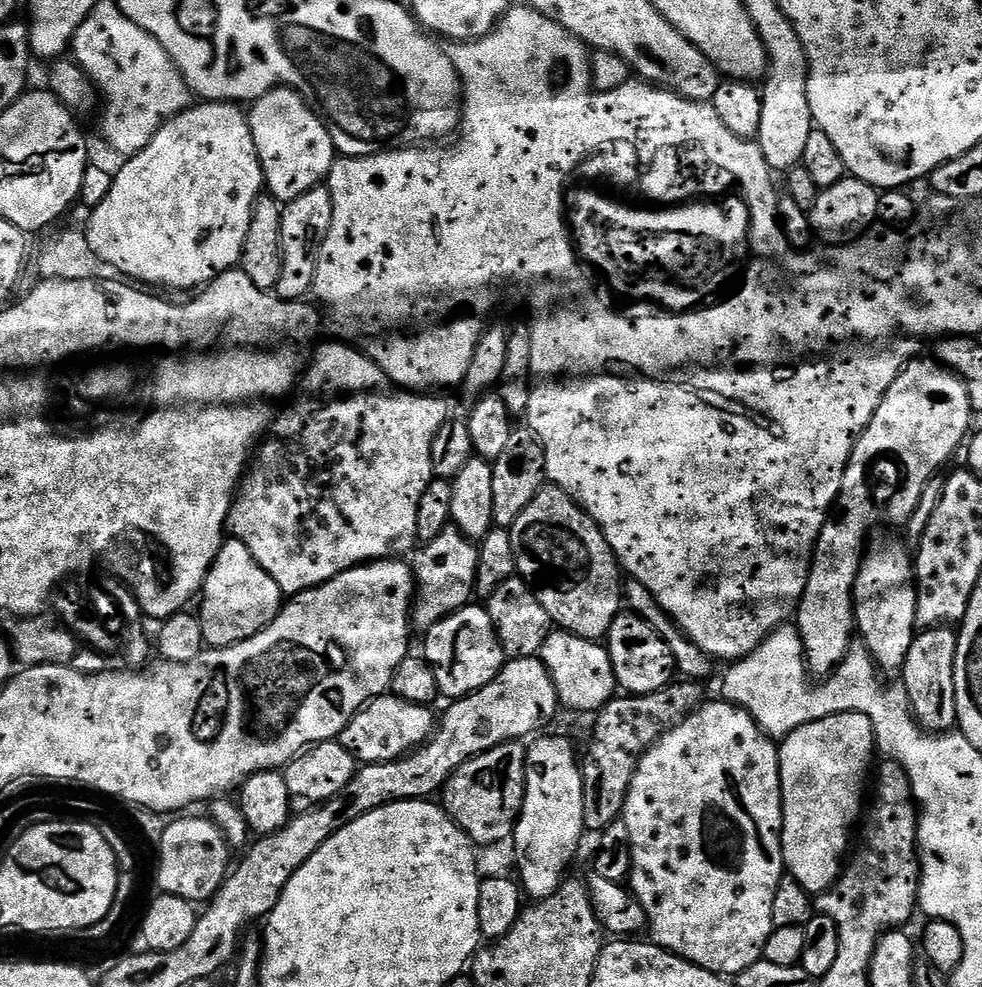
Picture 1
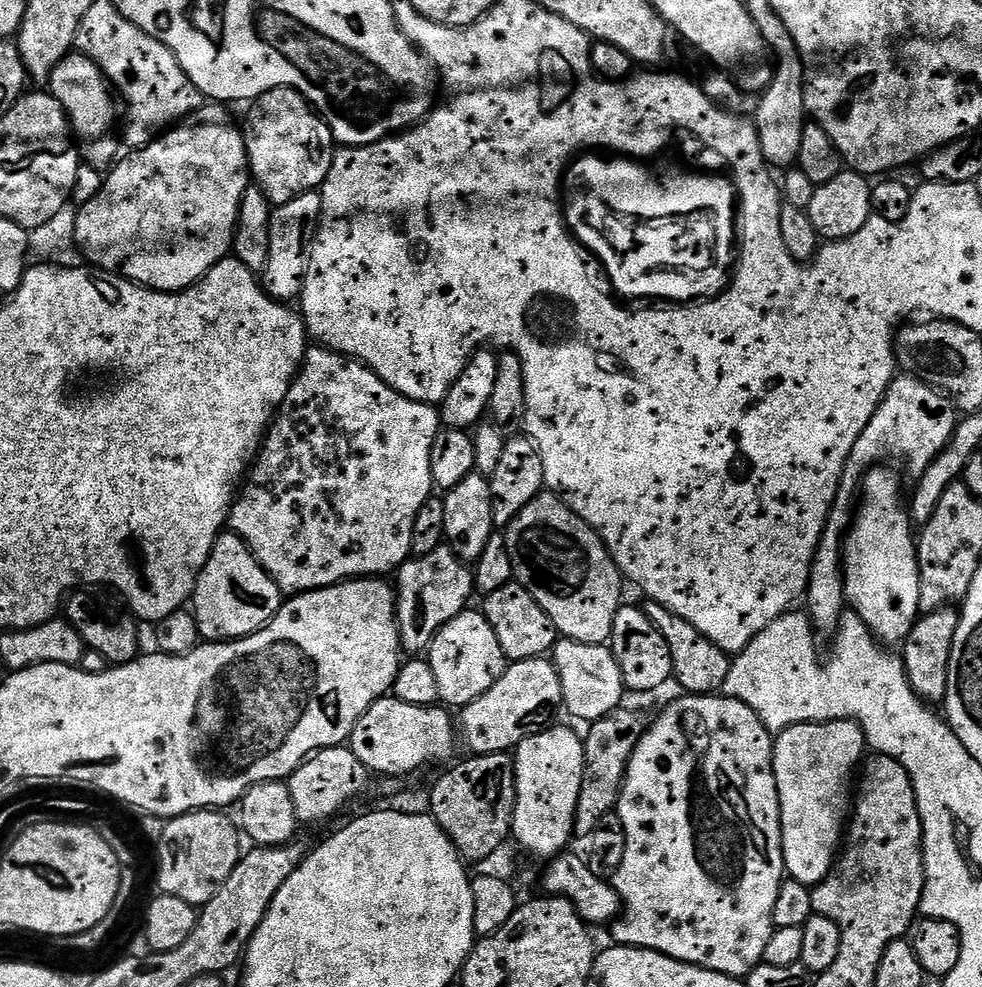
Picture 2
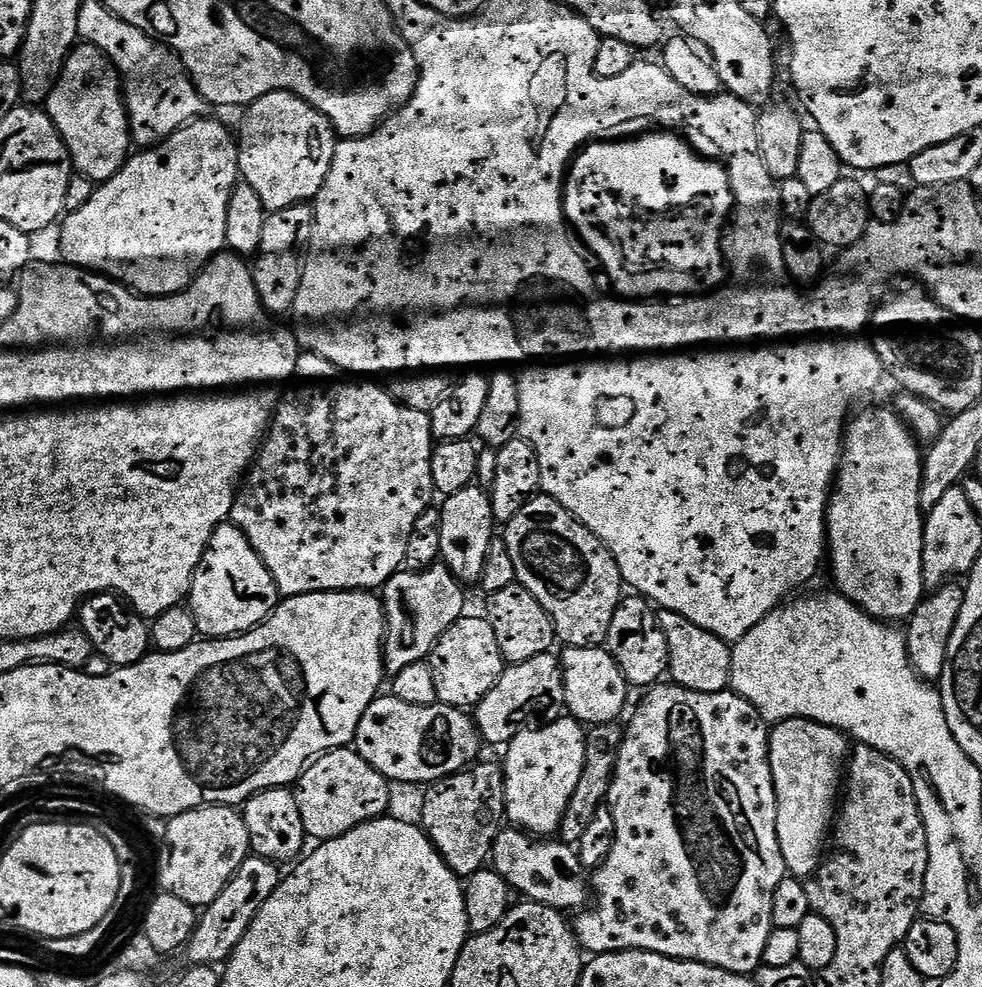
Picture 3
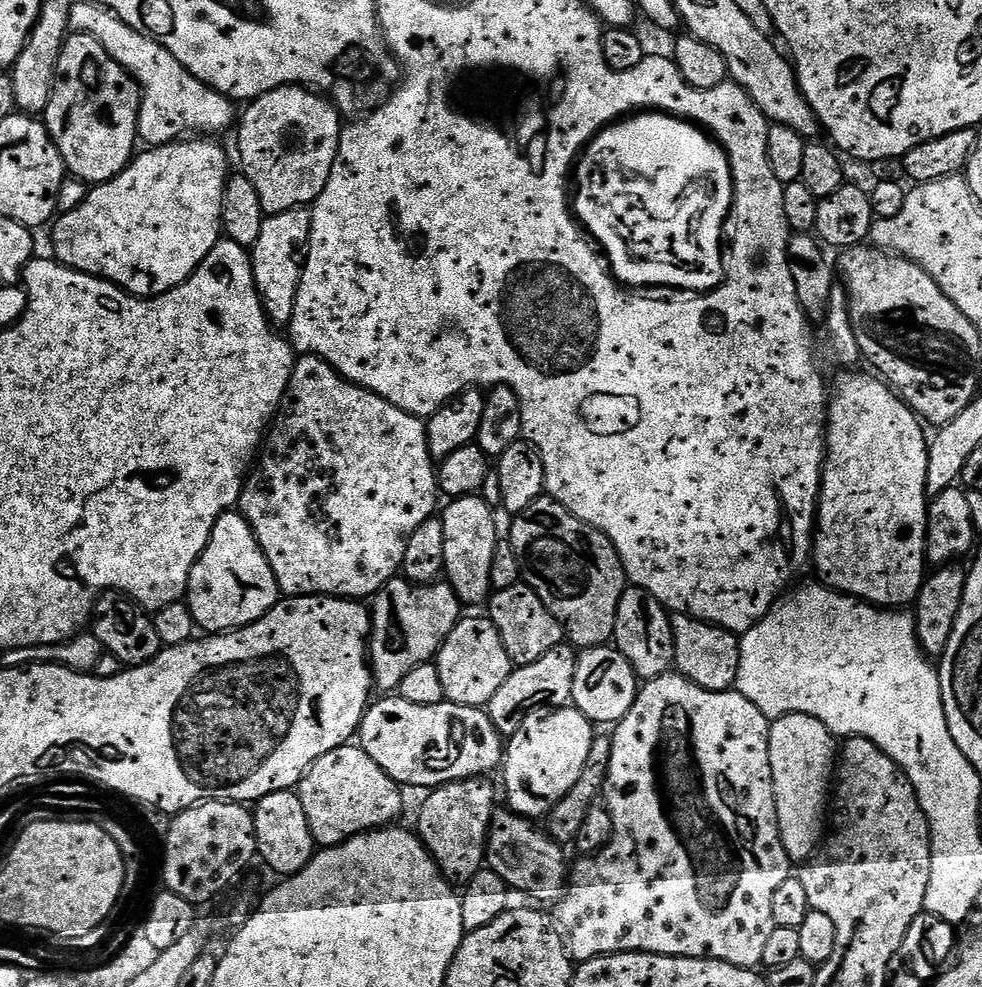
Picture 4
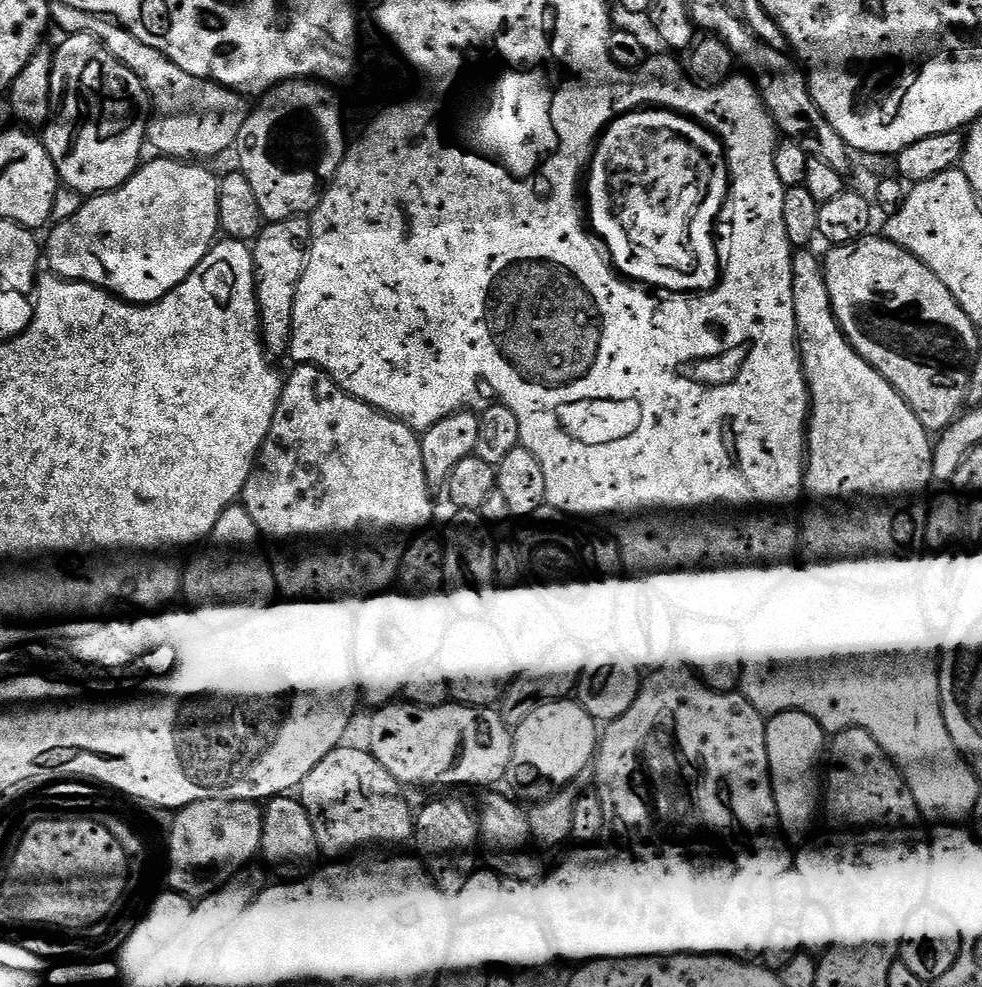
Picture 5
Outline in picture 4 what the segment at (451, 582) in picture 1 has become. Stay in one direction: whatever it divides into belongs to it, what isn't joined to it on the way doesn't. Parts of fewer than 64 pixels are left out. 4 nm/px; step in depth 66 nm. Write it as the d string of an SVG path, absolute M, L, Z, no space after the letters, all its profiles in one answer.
M397 578L381 588L370 604L370 667L375 687L379 691L381 688L384 694L395 693L402 678L406 678L414 666L429 663L462 618L460 611L461 602L447 582L411 584Z

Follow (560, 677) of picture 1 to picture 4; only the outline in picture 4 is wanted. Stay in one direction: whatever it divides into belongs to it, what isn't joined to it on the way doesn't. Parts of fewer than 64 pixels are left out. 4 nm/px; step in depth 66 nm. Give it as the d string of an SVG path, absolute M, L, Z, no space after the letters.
M601 646L583 649L577 655L574 670L574 690L572 704L593 725L615 726L634 706L638 691L638 677L630 662L615 646Z

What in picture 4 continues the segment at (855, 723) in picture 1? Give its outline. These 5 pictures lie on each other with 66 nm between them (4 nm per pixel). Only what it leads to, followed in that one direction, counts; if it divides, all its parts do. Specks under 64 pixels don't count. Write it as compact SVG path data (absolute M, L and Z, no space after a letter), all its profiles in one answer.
M786 714L771 721L768 741L782 846L789 861L807 862L816 855L826 836L824 807L830 804L830 789L838 763L838 740L818 718L810 718L810 714Z

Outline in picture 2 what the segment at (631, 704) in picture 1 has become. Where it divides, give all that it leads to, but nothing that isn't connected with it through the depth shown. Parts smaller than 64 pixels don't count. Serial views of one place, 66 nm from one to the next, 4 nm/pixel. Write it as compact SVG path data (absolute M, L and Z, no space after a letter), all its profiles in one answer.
M621 706L616 711L606 714L600 720L591 721L587 725L588 736L583 737L584 742L584 781L582 782L582 790L578 798L578 806L576 807L576 830L577 837L591 837L592 831L602 822L602 818L606 818L606 814L616 811L616 803L620 801L620 787L624 785L624 775L628 769L630 758L636 749L636 743L640 741L641 736L646 731L646 720L643 720L636 712L631 712L628 706Z

